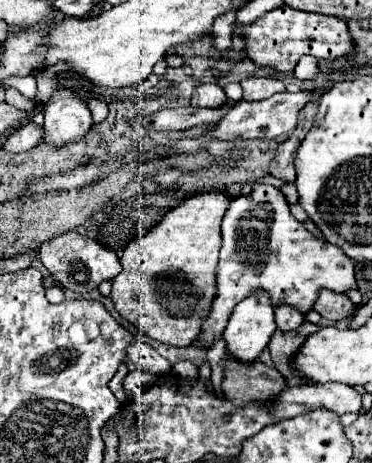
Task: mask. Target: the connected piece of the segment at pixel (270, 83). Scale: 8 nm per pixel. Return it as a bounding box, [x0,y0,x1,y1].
[241,78,285,100]

